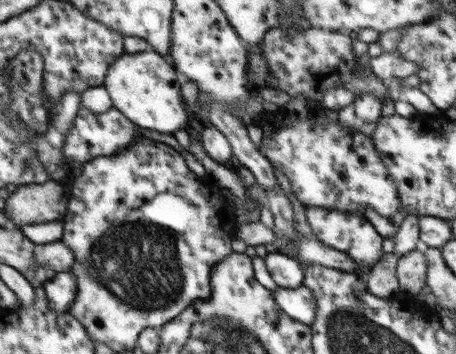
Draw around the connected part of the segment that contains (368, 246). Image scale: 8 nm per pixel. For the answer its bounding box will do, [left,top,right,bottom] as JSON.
[305,207,383,278]

